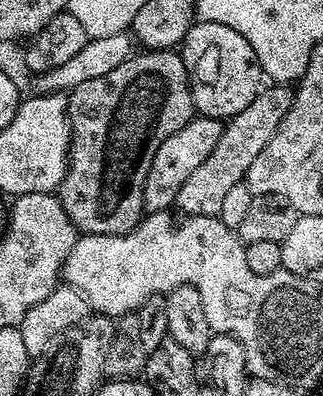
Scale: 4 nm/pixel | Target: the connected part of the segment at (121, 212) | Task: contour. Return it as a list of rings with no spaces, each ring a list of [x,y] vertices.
[[[153,49],[151,51],[140,51],[135,55],[118,64],[118,67],[101,75],[96,79],[87,80],[81,86],[76,86],[67,94],[68,99],[68,128],[72,130],[72,143],[68,146],[68,170],[60,180],[58,196],[66,215],[72,220],[73,225],[81,234],[97,233],[98,235],[122,235],[135,229],[145,216],[144,188],[146,187],[146,175],[150,175],[150,163],[154,163],[154,154],[158,147],[174,135],[174,131],[182,131],[186,123],[194,116],[192,107],[192,88],[188,86],[188,72],[184,66],[184,60],[180,58],[179,52],[170,49]]]

